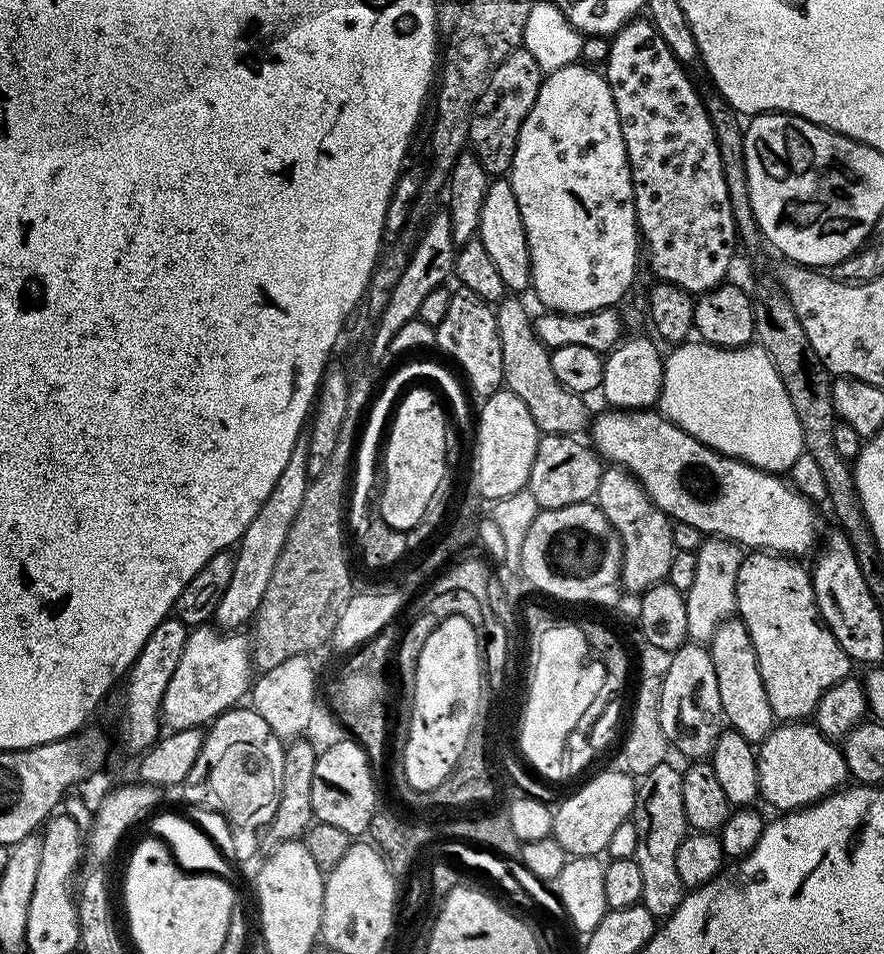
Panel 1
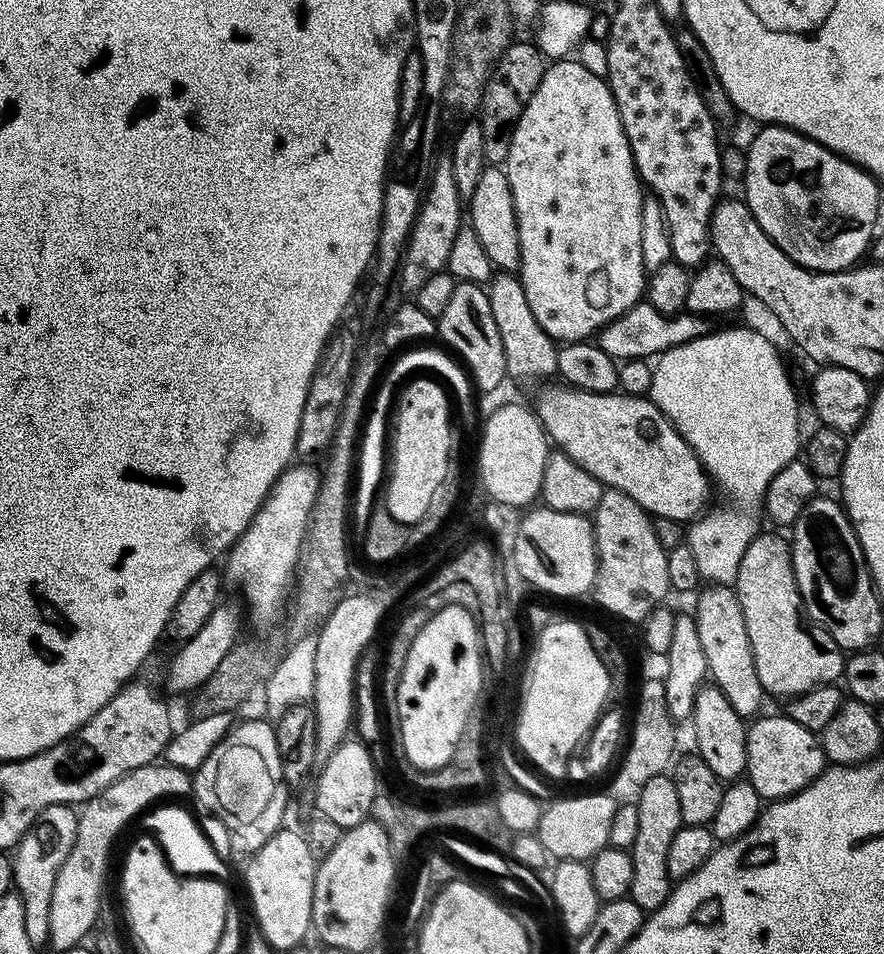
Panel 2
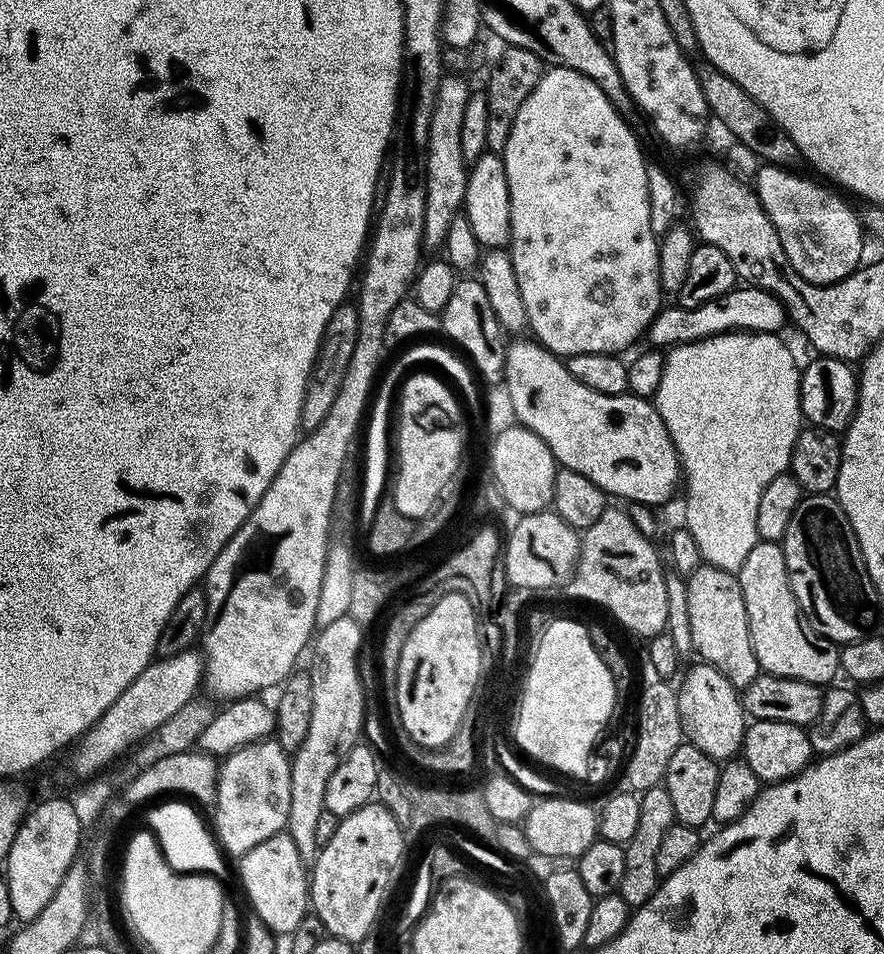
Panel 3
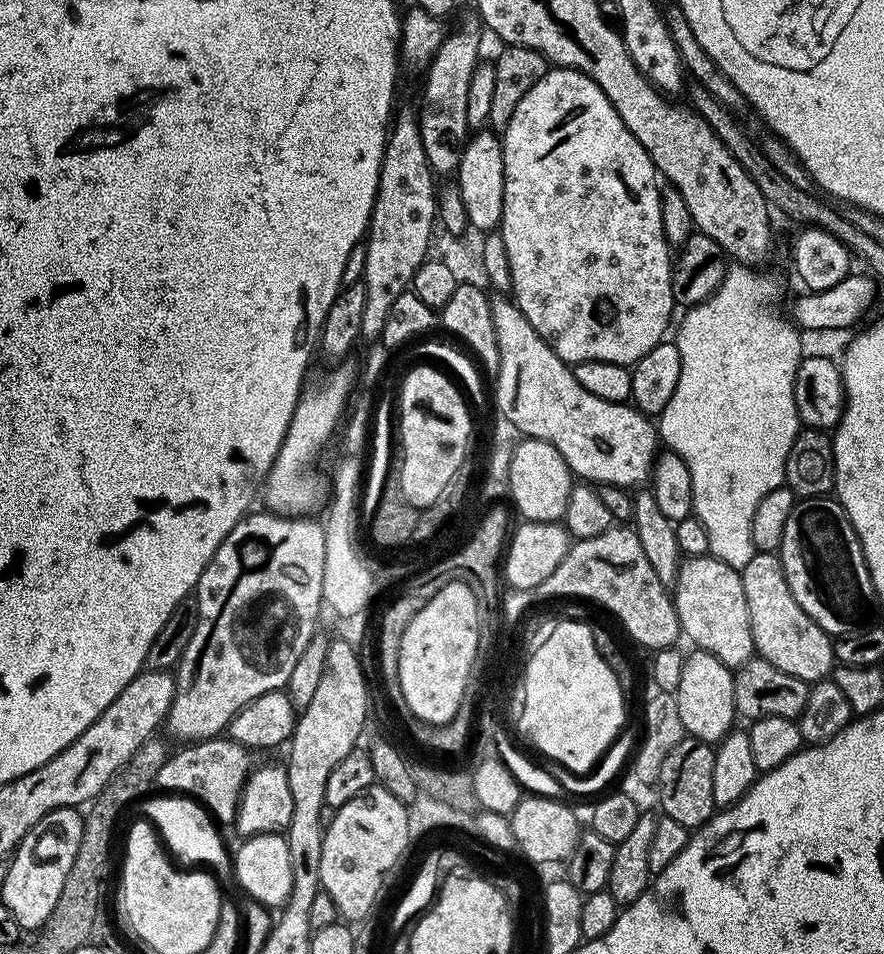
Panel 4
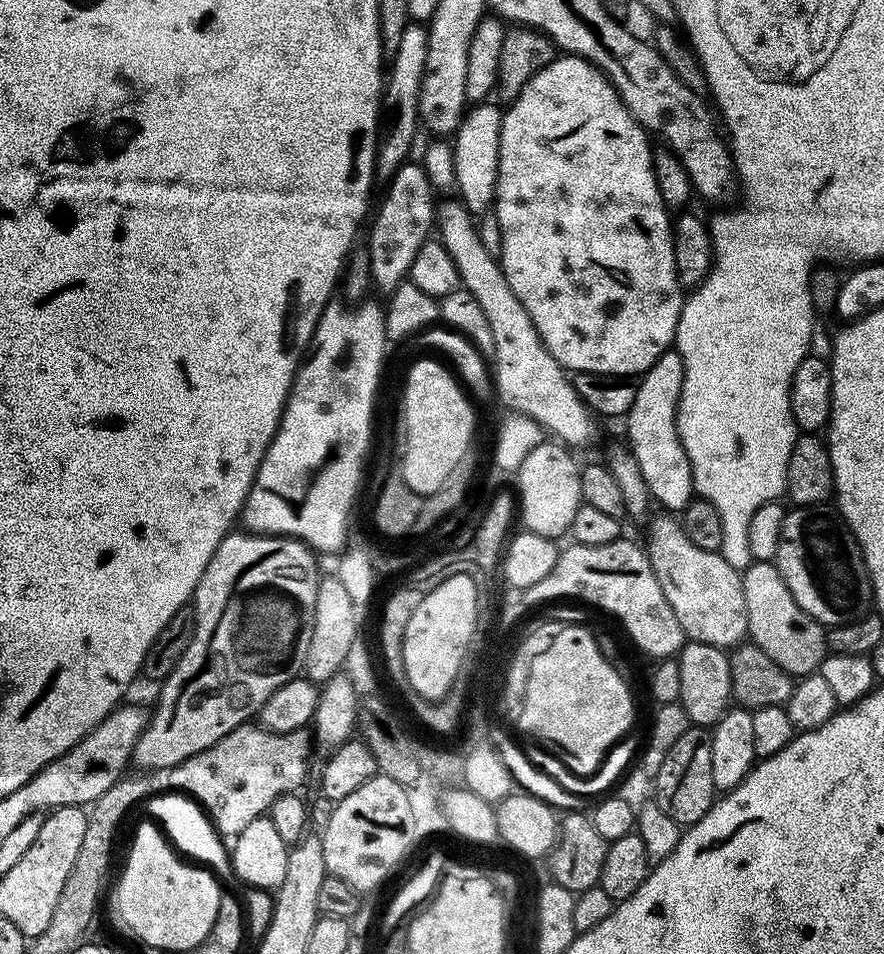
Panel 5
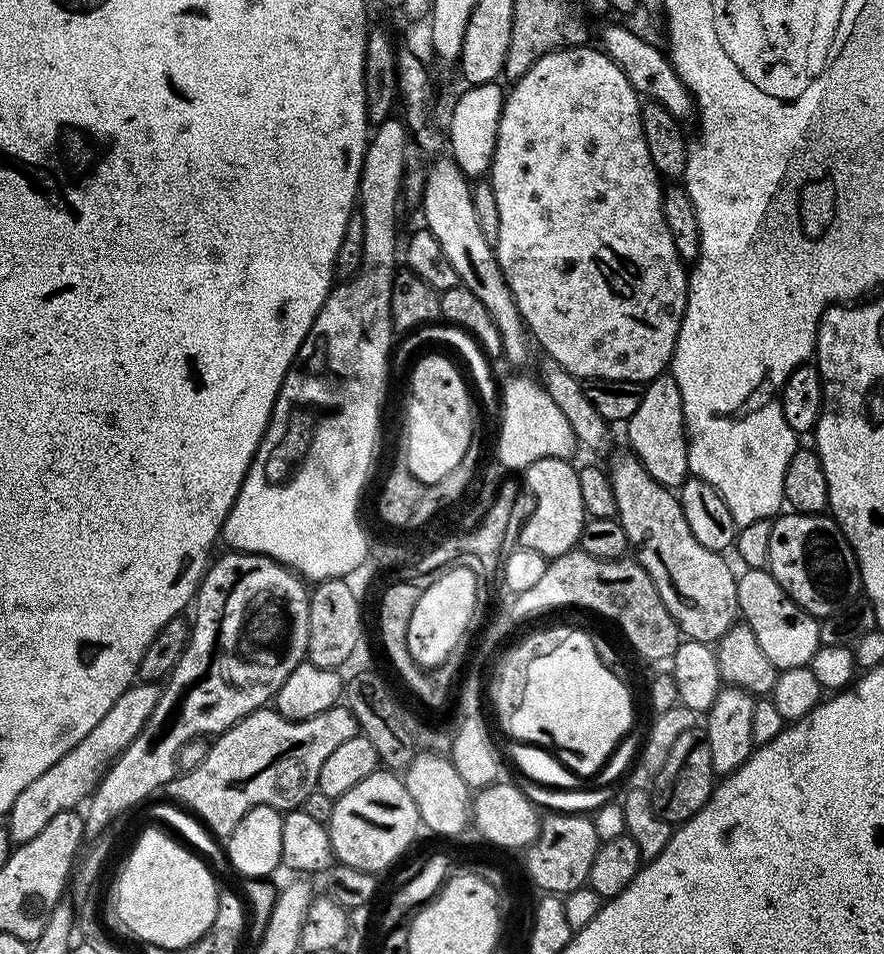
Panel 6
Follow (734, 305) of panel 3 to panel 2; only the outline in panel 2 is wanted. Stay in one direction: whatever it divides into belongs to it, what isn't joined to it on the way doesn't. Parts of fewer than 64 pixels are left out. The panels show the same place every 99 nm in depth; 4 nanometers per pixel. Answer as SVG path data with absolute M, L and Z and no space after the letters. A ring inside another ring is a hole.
M641 302L612 320L606 327L601 328L596 336L596 343L606 354L610 354L618 362L625 360L648 360L660 355L661 352L682 346L686 342L694 342L698 338L709 335L709 321L703 316L695 316L687 310L676 316L658 314L654 306Z

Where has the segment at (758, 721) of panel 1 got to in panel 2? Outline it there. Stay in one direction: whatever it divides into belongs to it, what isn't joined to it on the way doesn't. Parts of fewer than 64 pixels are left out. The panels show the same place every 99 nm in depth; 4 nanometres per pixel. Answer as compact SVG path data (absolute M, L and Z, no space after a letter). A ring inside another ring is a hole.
M708 586L696 598L694 617L702 651L706 656L707 675L711 683L720 688L722 694L726 694L730 706L734 706L740 716L755 717L761 711L760 703L766 700L766 693L762 682L758 682L758 670L754 670L754 650L750 650L746 618L742 618L742 606L735 591L728 586Z

